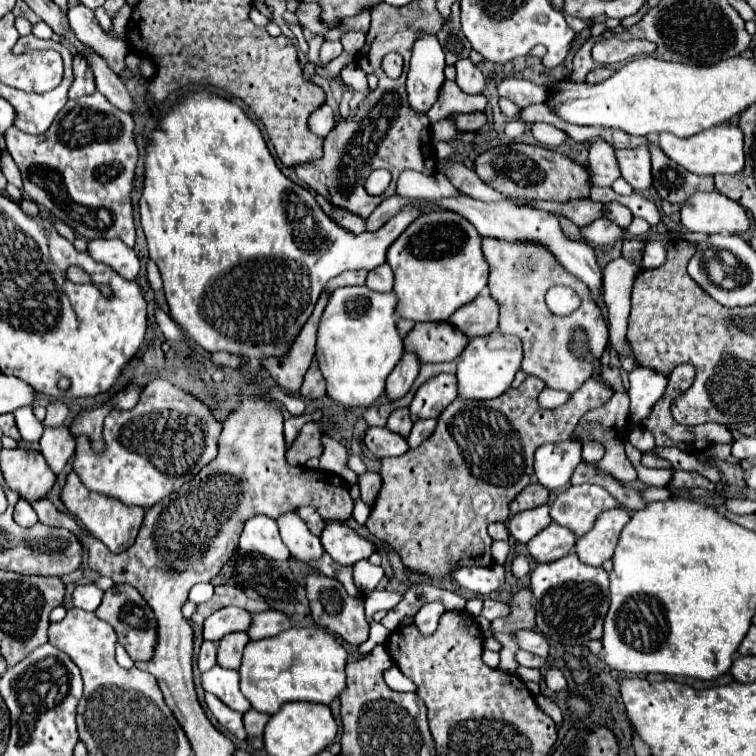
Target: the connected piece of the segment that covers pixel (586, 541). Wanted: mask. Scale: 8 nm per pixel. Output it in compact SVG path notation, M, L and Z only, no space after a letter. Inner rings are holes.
M623 507L599 515L593 531L577 539L575 551L579 559L587 565L603 565L607 559L611 559L619 533L629 523L629 519L631 517Z

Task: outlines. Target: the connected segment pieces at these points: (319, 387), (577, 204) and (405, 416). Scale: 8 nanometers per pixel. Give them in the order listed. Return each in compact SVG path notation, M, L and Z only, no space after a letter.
M317 357L313 359L309 371L305 373L305 381L301 385L301 397L309 399L309 401L315 401L319 397L325 397L325 379L319 371L319 365L317 365Z
M581 199L581 201L569 201L569 203L529 203L531 207L537 209L551 209L551 211L561 211L567 219L577 223L579 227L591 225L595 219L601 217L603 205L591 201L591 199Z
M403 407L403 409L395 409L391 415L389 415L389 421L387 421L387 427L395 433L401 433L403 437L409 435L411 431L411 417L409 417L409 409Z

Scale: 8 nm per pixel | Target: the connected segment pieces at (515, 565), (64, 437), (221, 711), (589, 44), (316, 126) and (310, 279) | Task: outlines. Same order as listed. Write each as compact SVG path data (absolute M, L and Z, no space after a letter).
M517 555L517 557L513 559L513 563L511 563L511 573L513 573L517 579L523 577L523 575L527 575L527 573L529 573L529 561L527 561L527 557Z
M45 427L39 445L55 475L61 473L69 457L75 453L75 437L69 435L67 427Z
M205 693L205 701L207 701L209 709L213 711L213 715L217 717L217 721L219 721L229 733L233 733L233 735L235 735L237 739L241 739L241 741L247 739L247 733L245 733L245 727L243 727L243 715L241 715L241 713L229 709L223 701L219 701L219 699L217 699L215 695L211 695L211 693Z
M590 37L585 42L585 45L575 53L575 59L573 59L573 73L571 73L571 77L573 77L575 81L585 81L585 75L597 67L591 56L591 50L597 40L598 38Z
M326 103L318 107L309 117L310 130L317 136L325 138L335 127L335 112Z
M189 93L181 97L163 117L161 127L151 131L147 135L147 145L145 145L145 185L143 185L143 195L141 195L141 225L147 237L149 245L149 257L157 263L161 279L163 279L163 291L169 303L169 311L173 321L187 333L189 339L199 343L205 351L229 351L229 353L243 353L247 357L247 363L243 365L243 371L255 377L261 369L259 359L267 355L285 355L289 349L289 343L297 337L297 331L305 325L309 315L313 313L313 307L325 287L325 283L337 275L341 275L347 269L375 269L387 261L387 249L393 245L393 241L413 223L417 217L423 215L423 207L419 203L409 203L409 207L403 207L393 219L389 219L379 231L375 233L361 233L353 235L347 233L345 229L337 227L329 217L323 215L321 207L317 205L315 197L311 191L295 185L291 179L287 179L279 167L275 165L275 159L271 157L265 139L261 135L261 129L249 119L249 115L235 103L213 95L213 93Z

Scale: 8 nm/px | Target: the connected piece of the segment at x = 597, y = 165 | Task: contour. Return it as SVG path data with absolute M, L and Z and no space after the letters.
M593 141L589 147L589 165L591 165L591 185L609 187L615 179L621 177L615 147L607 141Z

